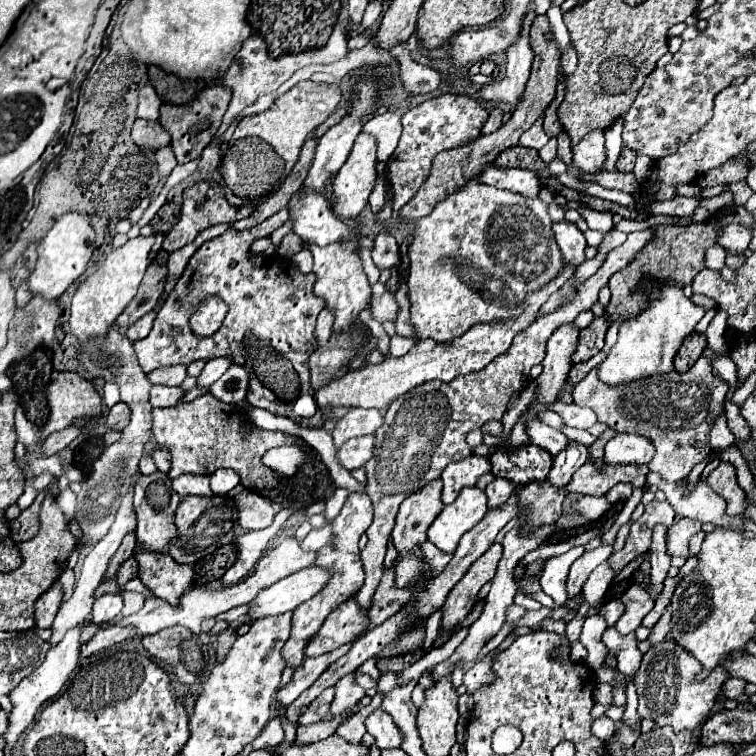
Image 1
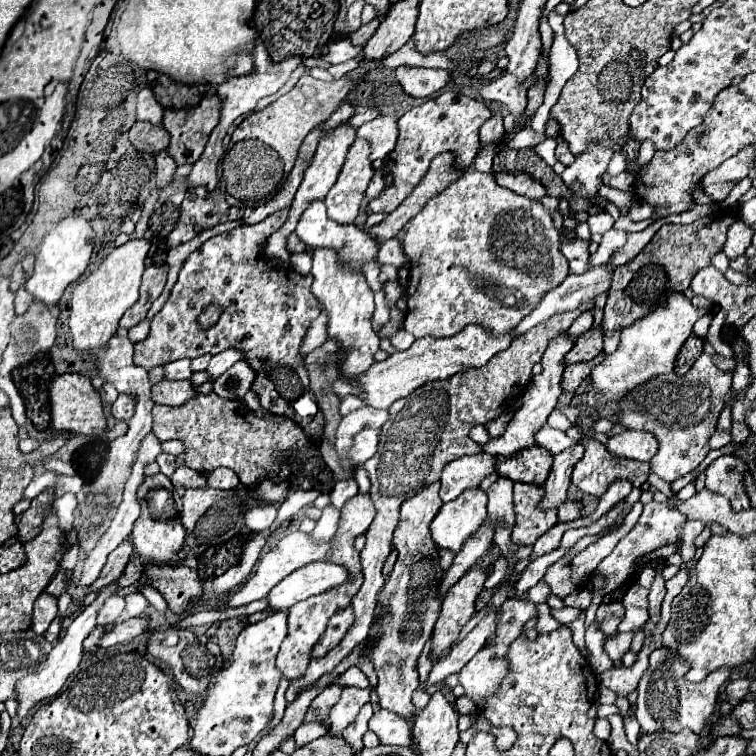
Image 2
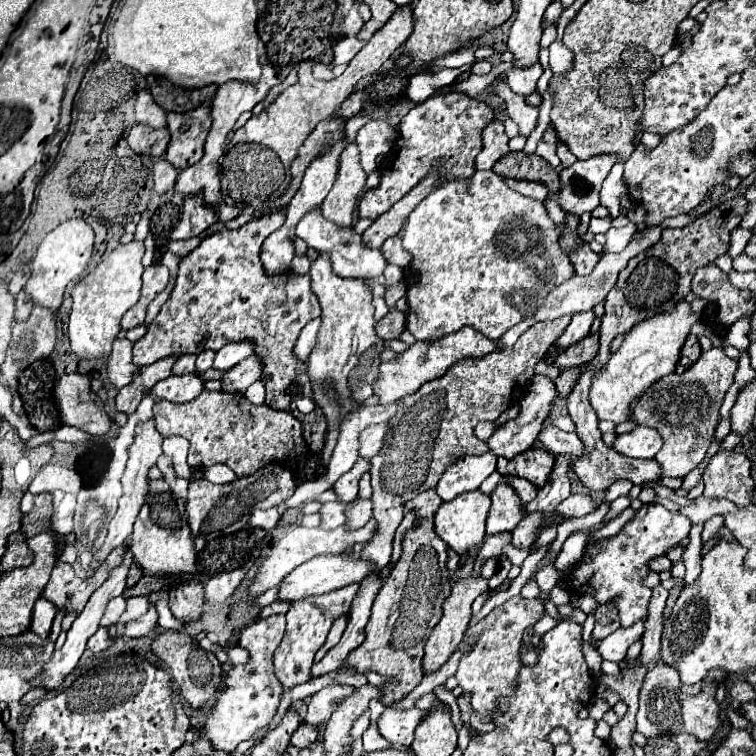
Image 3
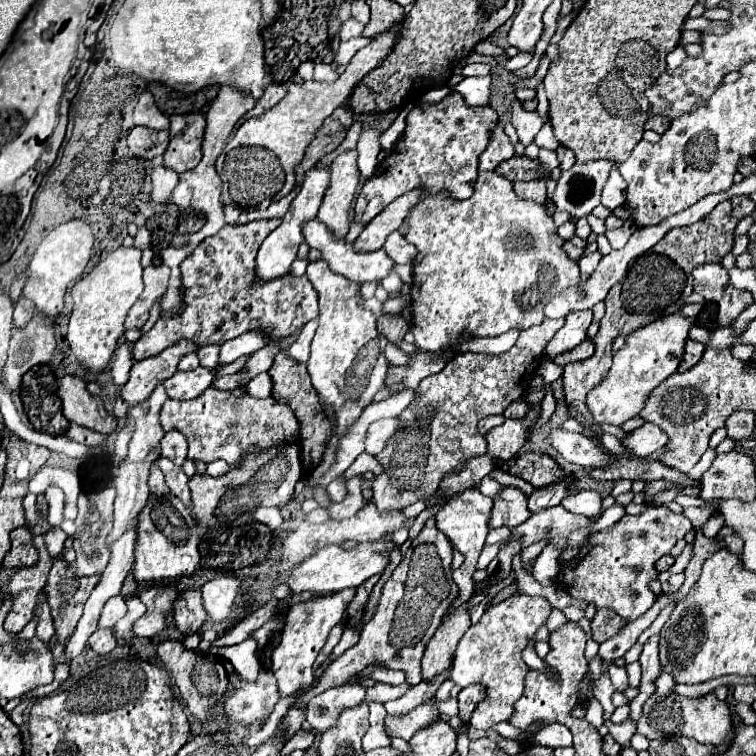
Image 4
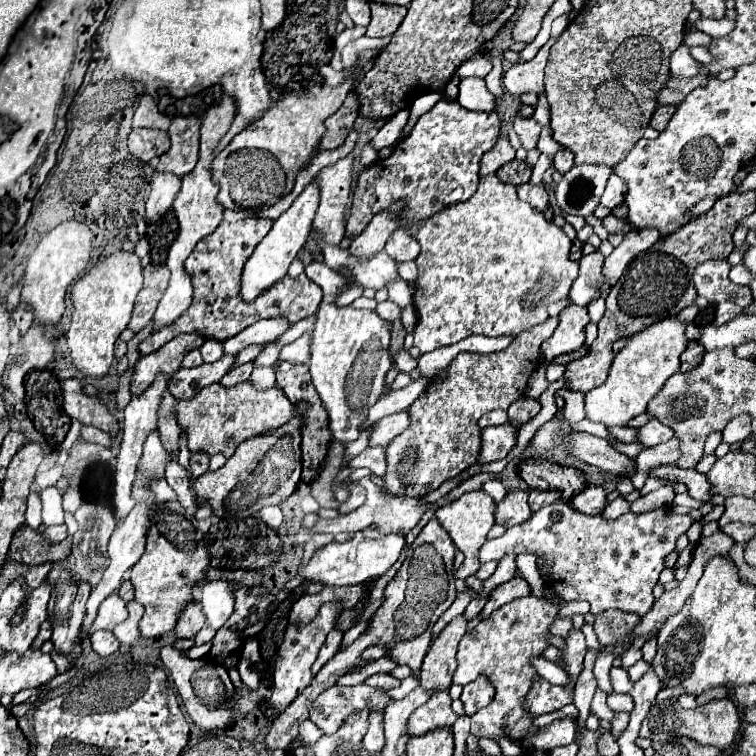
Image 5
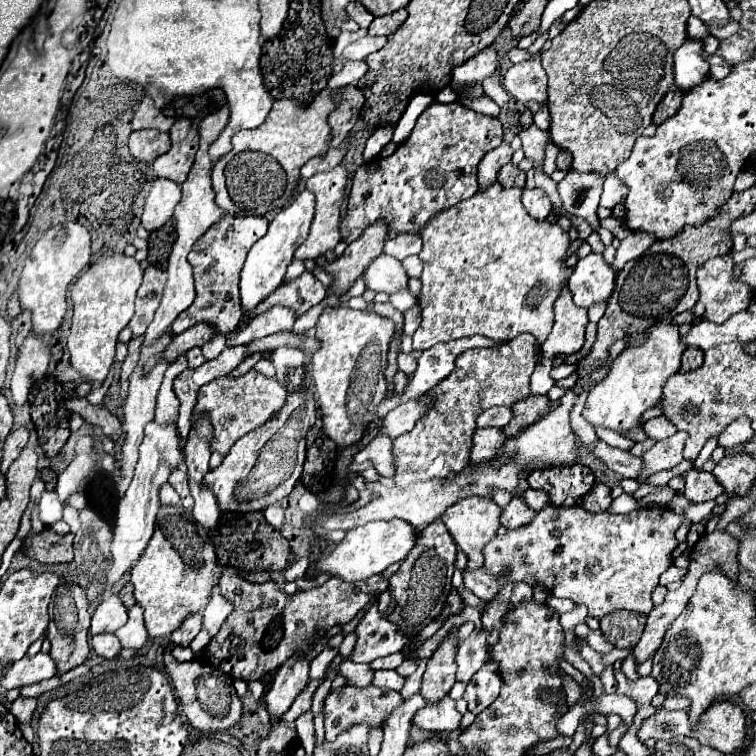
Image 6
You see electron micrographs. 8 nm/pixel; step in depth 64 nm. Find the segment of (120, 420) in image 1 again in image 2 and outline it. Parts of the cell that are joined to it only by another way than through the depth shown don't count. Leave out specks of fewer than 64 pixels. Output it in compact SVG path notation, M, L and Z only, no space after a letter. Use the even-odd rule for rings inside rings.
M120 394L112 404L112 414L118 420L128 420L134 414L134 398L130 398L130 394Z

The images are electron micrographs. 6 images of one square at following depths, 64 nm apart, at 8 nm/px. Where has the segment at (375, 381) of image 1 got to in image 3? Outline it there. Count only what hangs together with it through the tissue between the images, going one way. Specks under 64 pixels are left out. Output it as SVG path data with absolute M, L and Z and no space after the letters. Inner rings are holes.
M466 326L454 334L448 334L446 338L440 338L438 342L432 342L432 344L416 342L406 352L402 352L396 362L382 362L380 376L374 384L374 394L380 396L380 404L390 404L394 400L404 398L406 394L414 394L430 378L440 378L442 374L446 374L446 370L454 362L458 362L466 356L474 356L474 358L484 356L488 352L494 352L494 346L496 346L494 340L478 334L478 330L472 330L470 326Z

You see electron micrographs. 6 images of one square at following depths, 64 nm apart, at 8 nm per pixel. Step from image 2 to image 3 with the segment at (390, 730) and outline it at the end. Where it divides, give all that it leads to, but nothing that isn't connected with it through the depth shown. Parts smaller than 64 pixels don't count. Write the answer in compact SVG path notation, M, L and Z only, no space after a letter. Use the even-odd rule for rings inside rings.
M386 708L378 720L378 728L380 734L390 740L392 744L404 744L410 746L412 744L412 736L414 730L418 726L418 722L422 722L422 718L426 718L426 710L420 708L412 708L412 710L392 710Z

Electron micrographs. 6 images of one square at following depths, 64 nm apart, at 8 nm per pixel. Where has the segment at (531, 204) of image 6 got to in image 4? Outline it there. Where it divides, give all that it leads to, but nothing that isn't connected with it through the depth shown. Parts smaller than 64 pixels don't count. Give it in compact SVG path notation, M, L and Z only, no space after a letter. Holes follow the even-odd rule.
M532 180L532 182L514 182L514 190L520 198L534 200L538 204L546 204L546 184L544 180Z

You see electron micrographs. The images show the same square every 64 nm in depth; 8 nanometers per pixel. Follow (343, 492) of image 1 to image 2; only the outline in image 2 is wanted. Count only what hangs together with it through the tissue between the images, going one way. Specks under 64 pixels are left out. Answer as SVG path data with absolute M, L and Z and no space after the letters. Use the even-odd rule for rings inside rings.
M354 474L350 478L344 478L344 480L338 480L334 484L334 490L332 490L332 504L340 510L350 498L354 498L358 494L358 482L354 478Z

